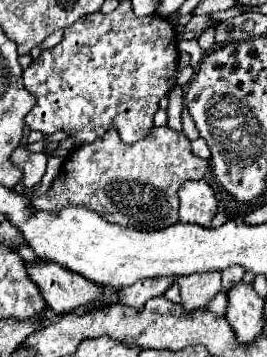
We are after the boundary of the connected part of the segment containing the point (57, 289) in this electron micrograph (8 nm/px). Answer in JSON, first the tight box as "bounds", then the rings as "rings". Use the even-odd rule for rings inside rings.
{"bounds":[28,264,102,314],"rings":[[[34,264],[28,266],[30,278],[38,284],[46,304],[58,314],[70,314],[76,308],[92,308],[100,296],[102,286],[84,280],[84,276],[76,276],[76,272],[68,272],[68,268],[60,268],[60,264]]]}

